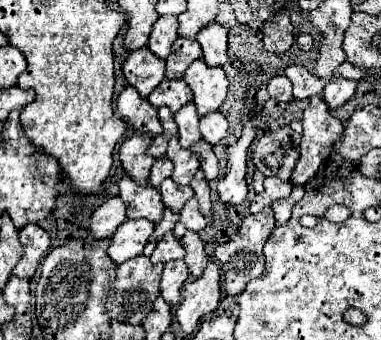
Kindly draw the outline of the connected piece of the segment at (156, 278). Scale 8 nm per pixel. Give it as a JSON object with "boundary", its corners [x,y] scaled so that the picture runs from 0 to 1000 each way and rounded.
{"boundary":[[[367,747],[304,788],[304,824],[299,824],[299,871],[278,888],[278,924],[289,929],[289,947],[331,947],[331,953],[373,953],[383,924],[399,912],[404,882],[420,871],[415,835],[425,818],[425,776],[399,776],[388,753]]]}

